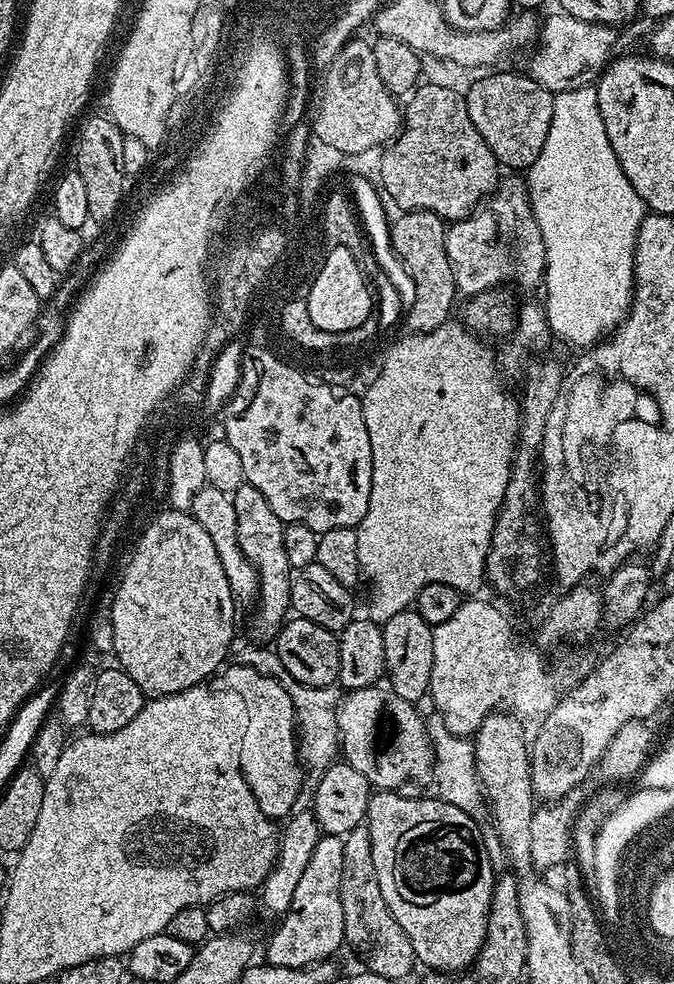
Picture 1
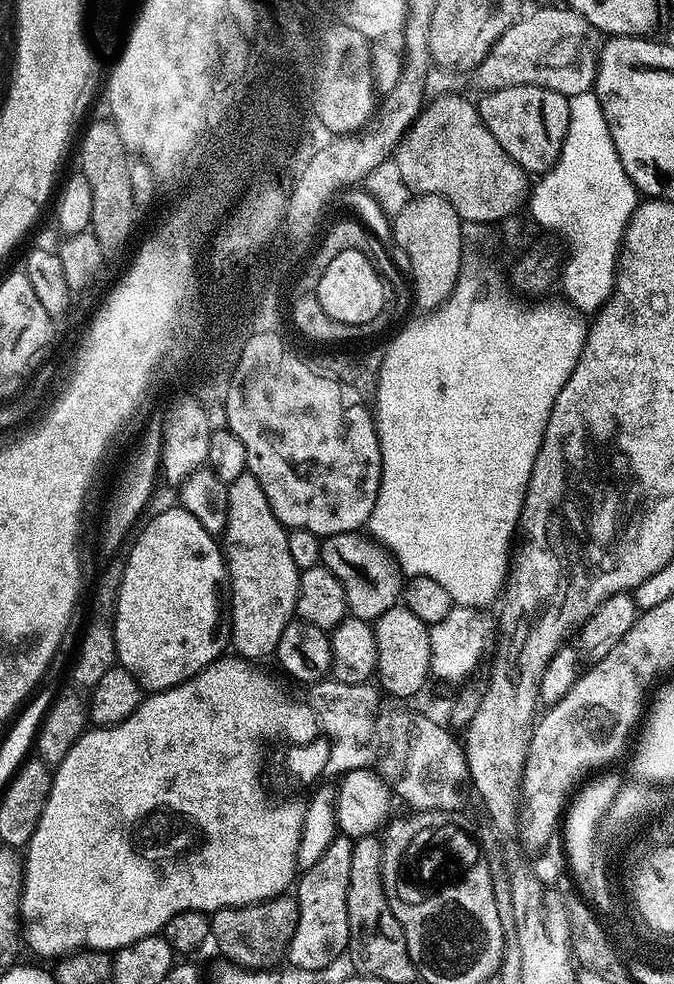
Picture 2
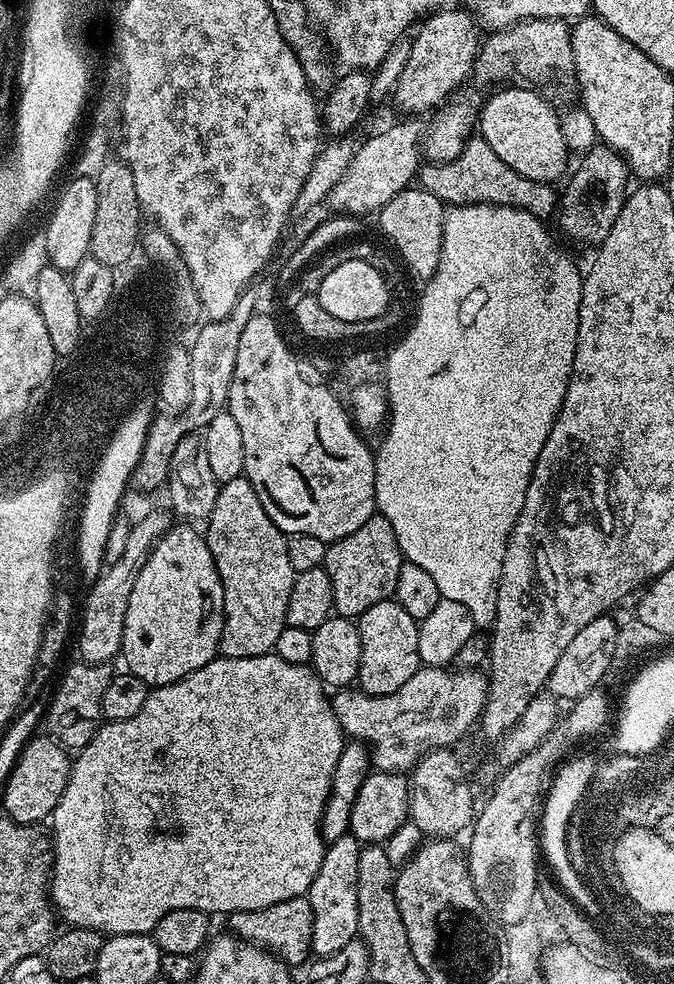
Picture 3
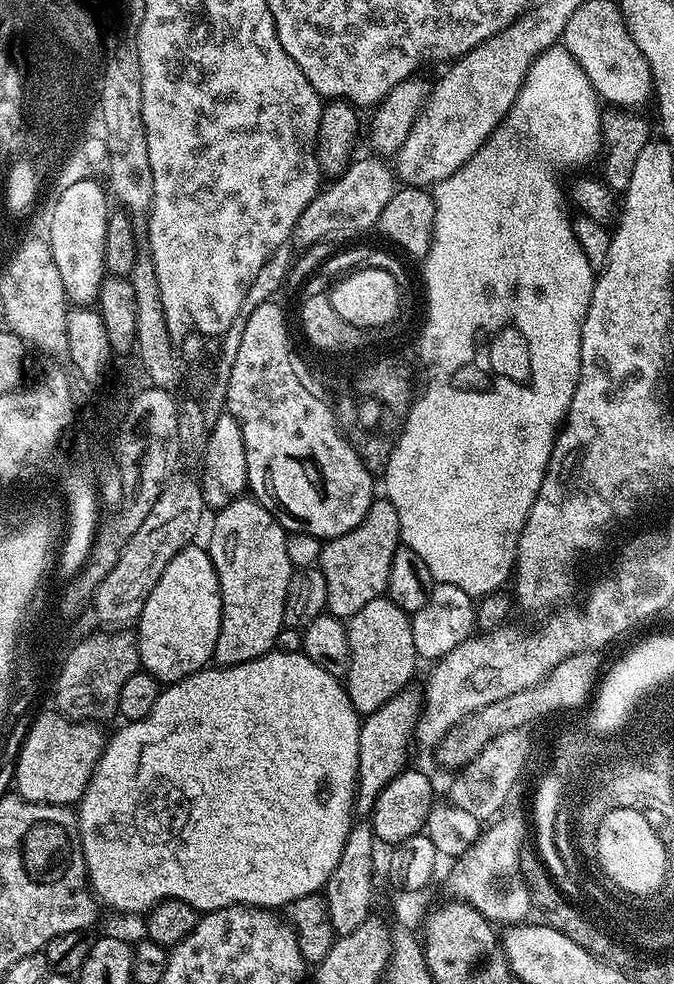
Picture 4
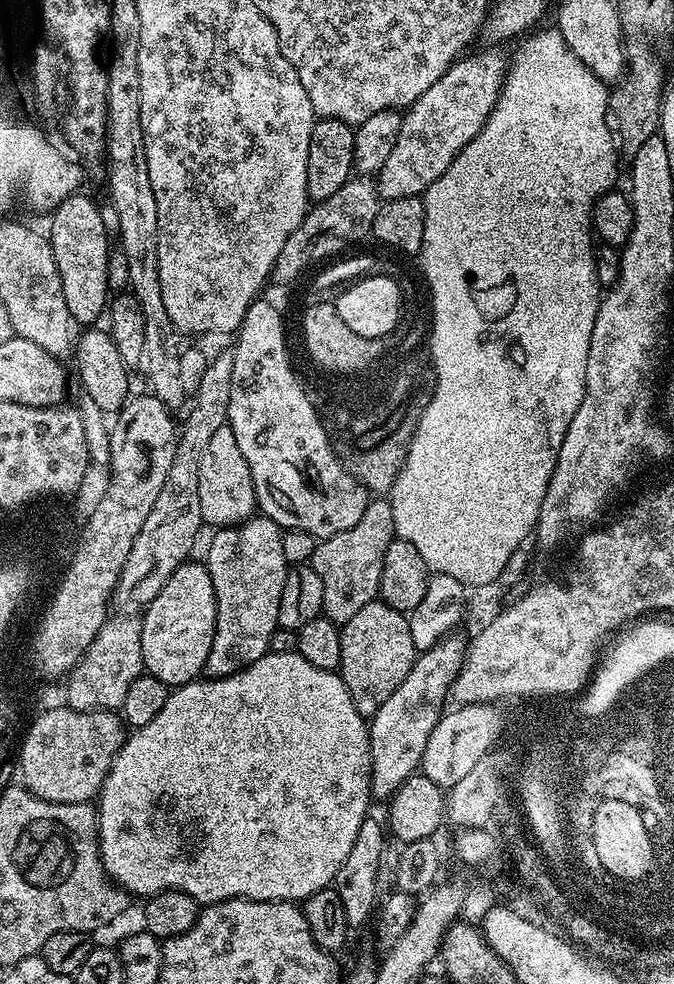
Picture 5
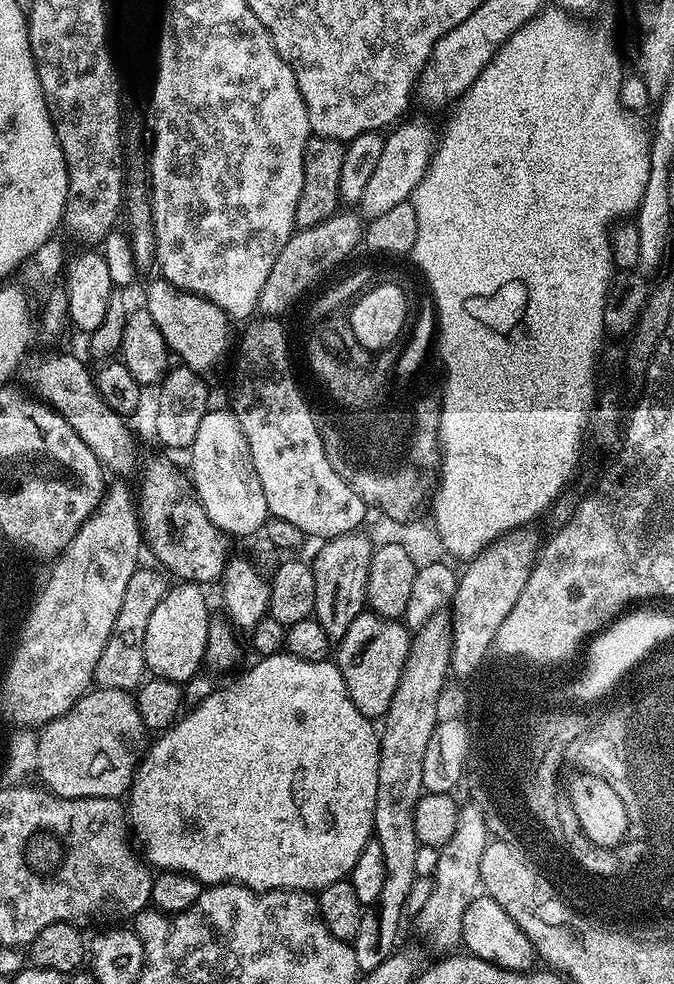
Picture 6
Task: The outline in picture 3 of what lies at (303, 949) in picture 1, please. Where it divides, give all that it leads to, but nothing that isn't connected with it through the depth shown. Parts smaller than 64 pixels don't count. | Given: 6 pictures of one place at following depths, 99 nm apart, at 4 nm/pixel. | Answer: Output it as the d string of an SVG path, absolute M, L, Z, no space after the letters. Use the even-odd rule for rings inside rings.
M349 834L331 841L325 847L322 866L318 866L318 874L314 874L314 882L306 893L310 902L310 910L314 910L314 934L312 935L312 951L323 958L330 954L338 954L342 946L357 939L358 926L358 858L361 843Z

